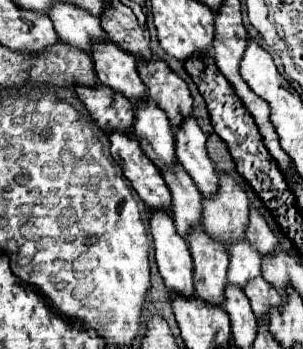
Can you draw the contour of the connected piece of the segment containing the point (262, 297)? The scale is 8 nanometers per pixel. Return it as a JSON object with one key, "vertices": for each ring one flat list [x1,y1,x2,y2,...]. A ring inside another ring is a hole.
{"vertices":[[257,278,255,282,251,282,251,286,247,286,245,294,251,300,251,308,255,312,257,322,269,320,271,310,279,310,285,302,273,286,267,286,267,282,263,278]]}

